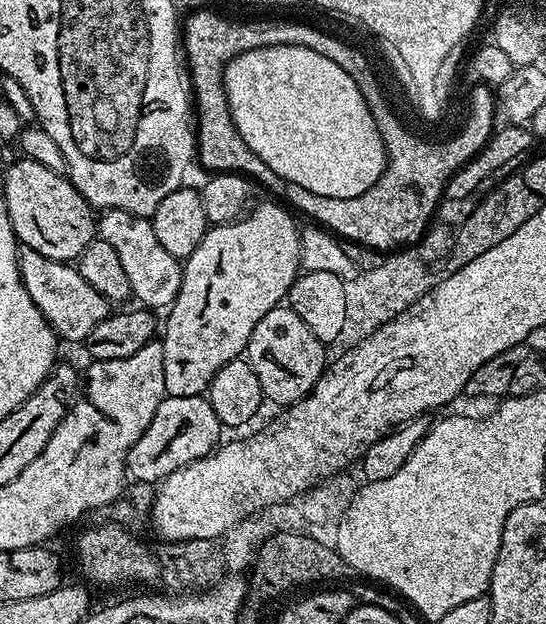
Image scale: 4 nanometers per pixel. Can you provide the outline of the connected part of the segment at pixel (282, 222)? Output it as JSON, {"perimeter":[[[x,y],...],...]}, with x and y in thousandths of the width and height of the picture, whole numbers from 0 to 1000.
{"perimeter":[[[496,324],[504,327],[474,327],[467,335],[462,332],[452,345],[443,349],[414,359],[397,359],[381,364],[379,372],[368,381],[368,388],[361,394],[361,401],[353,401],[350,410],[341,412],[335,423],[335,444],[332,446],[332,465],[324,471],[324,478],[304,495],[306,521],[295,526],[295,550],[299,554],[299,572],[302,574],[302,625],[310,635],[370,635],[377,630],[379,622],[390,612],[390,606],[397,599],[397,593],[405,593],[405,587],[412,587],[419,580],[440,575],[452,563],[452,550],[463,535],[463,529],[471,522],[471,516],[478,516],[478,510],[485,510],[485,503],[493,503],[493,497],[513,492],[515,484],[524,482],[526,468],[537,458],[542,442],[549,441],[549,410],[548,410],[548,385],[549,361],[540,361],[542,348],[516,325]]]}

